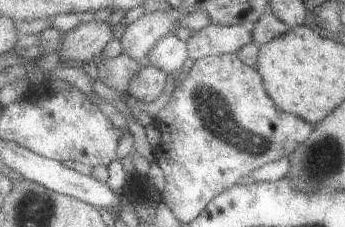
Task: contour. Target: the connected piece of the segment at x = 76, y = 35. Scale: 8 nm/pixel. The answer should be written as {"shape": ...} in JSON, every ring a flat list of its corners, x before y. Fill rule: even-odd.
{"shape":[[94,20,88,23,82,23,75,29,66,33,59,51,56,52,61,59,62,66,66,62,92,62,94,56,101,56,104,46,113,40,111,27]]}

